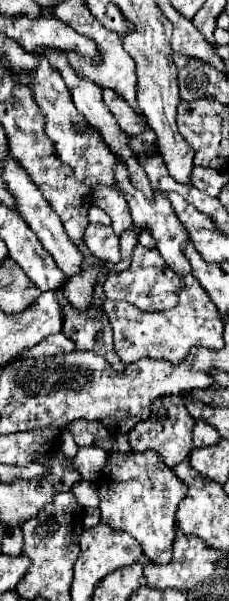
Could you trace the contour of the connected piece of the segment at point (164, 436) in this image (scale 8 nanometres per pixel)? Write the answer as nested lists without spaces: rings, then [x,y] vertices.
[[[167,394],[167,396],[163,398],[163,406],[165,406],[165,410],[167,410],[167,418],[163,420],[163,424],[161,424],[161,420],[157,420],[155,416],[151,416],[151,418],[145,420],[145,422],[139,422],[139,424],[129,432],[129,444],[131,444],[131,450],[133,450],[133,452],[155,450],[155,452],[161,456],[161,460],[163,460],[169,468],[173,468],[175,464],[179,464],[179,462],[183,462],[185,458],[189,458],[191,450],[195,448],[193,442],[191,442],[191,430],[193,430],[195,420],[189,416],[189,412],[187,412],[187,408],[185,408],[185,404],[183,404],[183,398],[177,398],[177,396]]]

